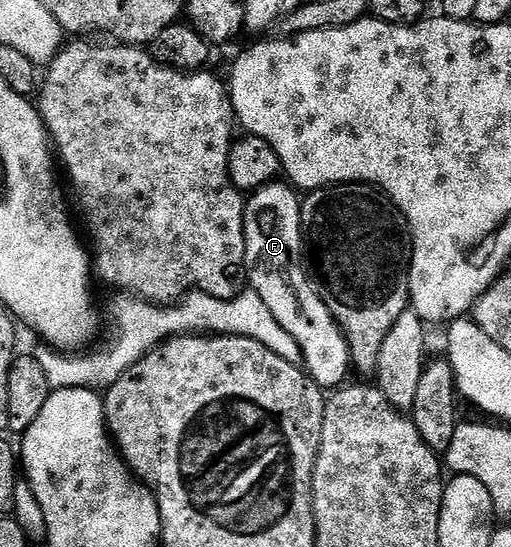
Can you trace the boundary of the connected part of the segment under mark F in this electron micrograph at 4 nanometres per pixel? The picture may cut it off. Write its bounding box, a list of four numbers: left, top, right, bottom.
[244,181,352,389]

